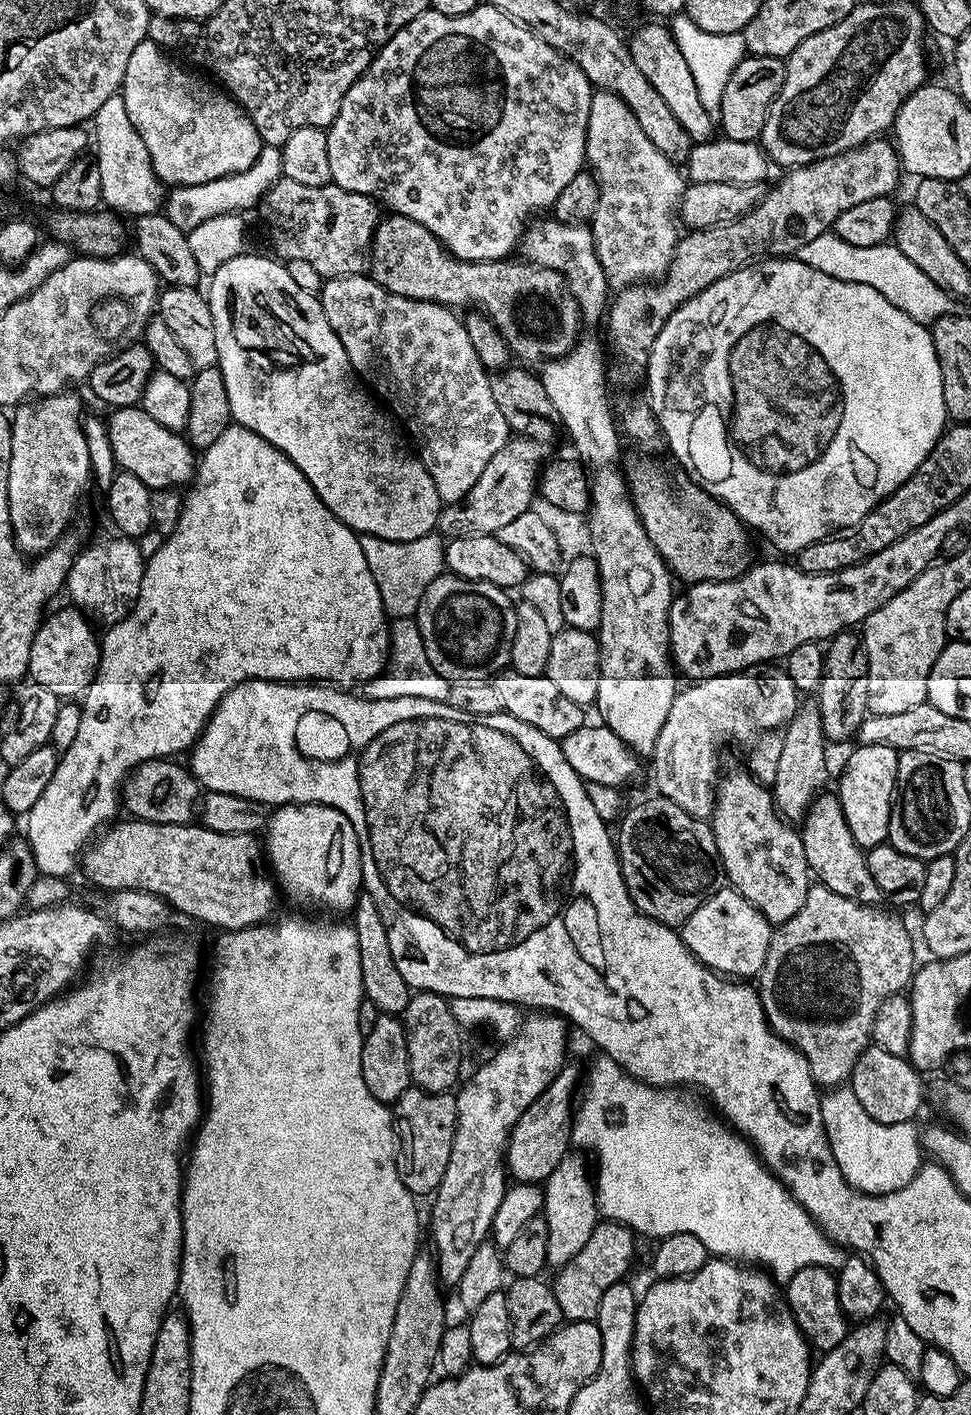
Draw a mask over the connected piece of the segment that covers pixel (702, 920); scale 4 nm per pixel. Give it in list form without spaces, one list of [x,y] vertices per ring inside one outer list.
[[[731,886],[719,888],[679,929],[680,937],[700,963],[725,978],[756,978],[766,962],[774,926]]]

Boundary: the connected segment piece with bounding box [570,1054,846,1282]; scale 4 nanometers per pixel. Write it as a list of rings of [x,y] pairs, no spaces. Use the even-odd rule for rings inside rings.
[[[603,1054],[597,1055],[597,1057],[597,1060],[589,1066],[588,1072],[586,1068],[586,1079],[582,1084],[582,1095],[579,1097],[578,1107],[574,1112],[574,1123],[570,1128],[570,1140],[573,1145],[585,1144],[586,1147],[593,1148],[596,1151],[596,1168],[594,1164],[596,1206],[599,1215],[605,1221],[625,1224],[627,1228],[632,1229],[633,1233],[639,1234],[641,1237],[644,1235],[663,1238],[674,1234],[692,1234],[695,1238],[698,1238],[698,1241],[702,1242],[702,1246],[713,1257],[733,1262],[743,1262],[748,1266],[759,1266],[761,1269],[767,1270],[771,1279],[777,1282],[787,1282],[796,1271],[802,1270],[803,1267],[839,1269],[846,1259],[845,1253],[825,1236],[823,1230],[818,1227],[808,1211],[788,1193],[784,1183],[776,1179],[764,1167],[764,1163],[756,1155],[749,1141],[733,1131],[727,1123],[717,1119],[711,1111],[708,1113],[706,1109],[700,1108],[699,1102],[691,1096],[691,1094],[693,1095],[691,1091],[677,1090],[675,1087],[654,1088],[651,1084],[642,1084],[634,1079],[629,1072],[624,1071],[622,1066],[618,1066],[618,1062],[614,1062],[614,1058]]]

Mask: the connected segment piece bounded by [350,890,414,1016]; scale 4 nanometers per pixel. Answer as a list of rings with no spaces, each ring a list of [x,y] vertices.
[[[366,890],[361,891],[356,897],[355,905],[350,912],[350,923],[358,934],[358,958],[362,962],[364,999],[374,1002],[380,1014],[400,1016],[406,1010],[414,992],[408,987],[406,978],[402,978],[398,966],[394,966],[394,954],[390,954],[386,922],[382,922],[382,914],[374,898]]]

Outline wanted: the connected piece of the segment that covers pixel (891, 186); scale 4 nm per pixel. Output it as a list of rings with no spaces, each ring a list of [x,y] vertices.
[[[877,138],[868,140],[857,148],[851,148],[849,152],[822,158],[801,168],[789,168],[783,175],[784,177],[773,188],[769,187],[759,202],[746,214],[713,228],[698,228],[681,235],[676,243],[668,271],[659,282],[632,284],[628,288],[619,289],[611,297],[606,308],[606,324],[608,320],[606,344],[609,349],[612,347],[616,351],[621,366],[630,375],[636,376],[639,372],[641,375],[647,369],[650,350],[662,326],[666,326],[670,314],[674,314],[678,306],[682,306],[690,298],[706,290],[706,286],[718,282],[724,276],[734,274],[739,268],[747,268],[749,264],[761,258],[791,257],[799,248],[806,246],[806,242],[811,242],[813,238],[818,238],[823,232],[829,231],[838,214],[850,210],[850,206],[870,202],[870,198],[891,197],[892,191],[900,184],[902,169],[895,143],[888,138]]]

